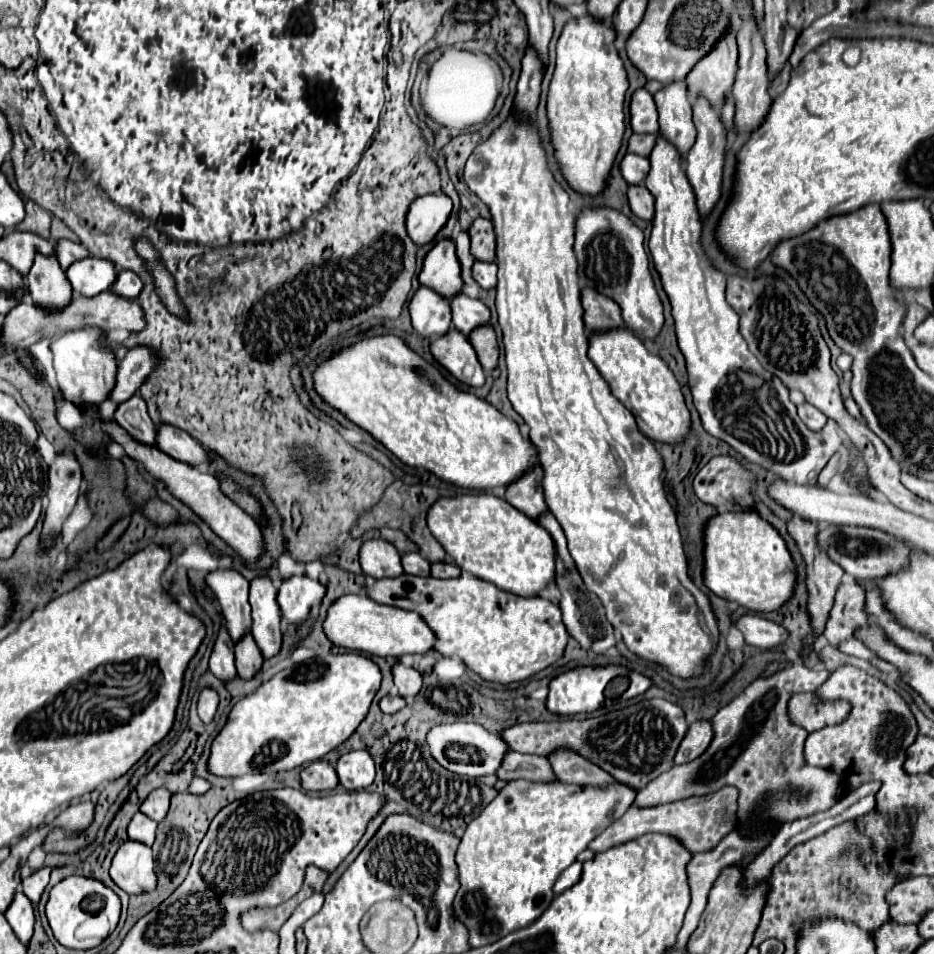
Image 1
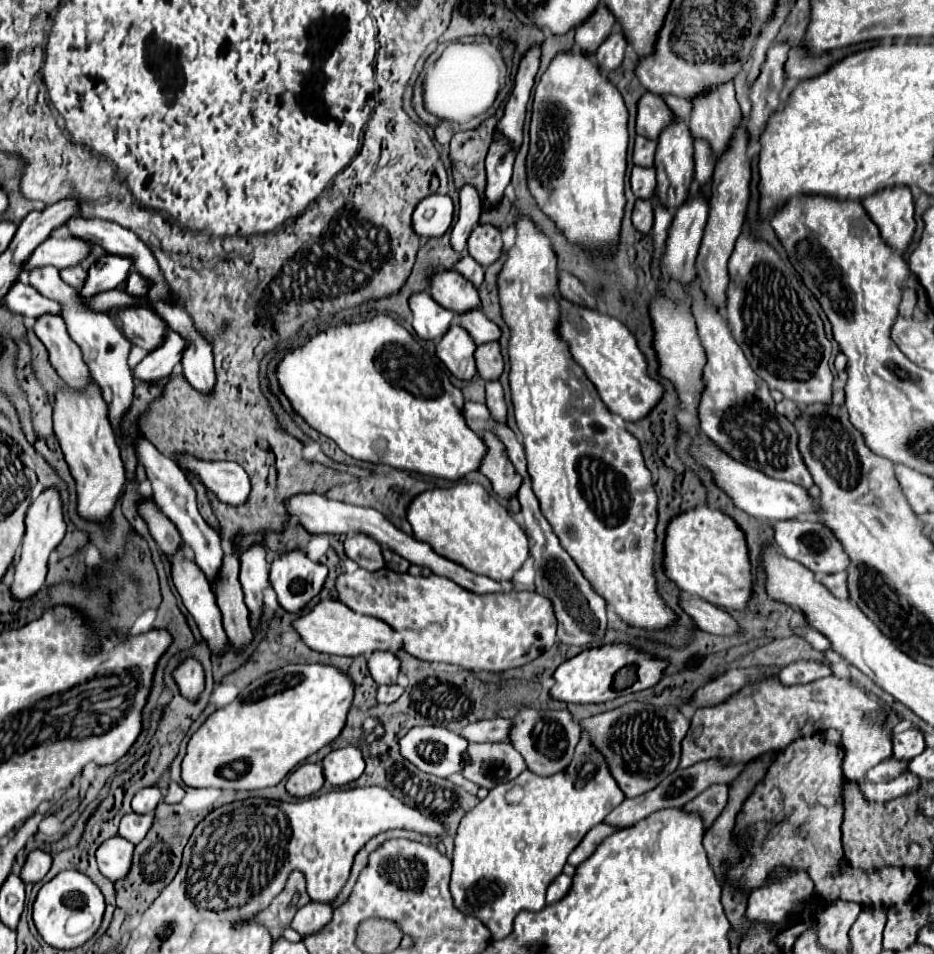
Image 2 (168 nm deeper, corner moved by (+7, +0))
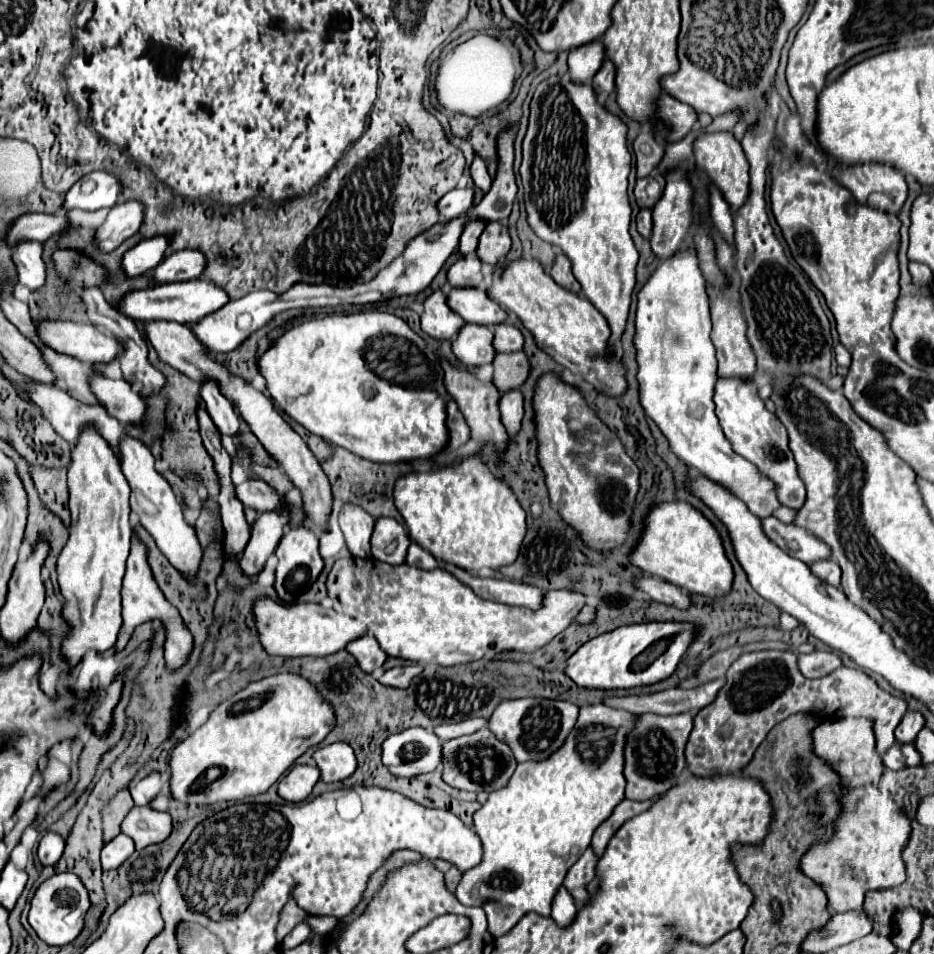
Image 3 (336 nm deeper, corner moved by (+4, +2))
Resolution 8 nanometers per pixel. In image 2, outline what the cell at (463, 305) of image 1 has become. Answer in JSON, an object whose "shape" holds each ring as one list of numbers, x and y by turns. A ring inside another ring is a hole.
{"shape":[[481,310,461,314,459,318,461,318,461,326,465,326,469,334,473,334,473,340,477,342,477,346,487,342,497,342,501,338,501,328,493,324]]}

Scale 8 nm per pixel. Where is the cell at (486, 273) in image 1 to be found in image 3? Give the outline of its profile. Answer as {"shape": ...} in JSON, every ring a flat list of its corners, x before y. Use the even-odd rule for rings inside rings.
{"shape":[[464,256,448,270,448,282,456,288,474,286,478,288,482,282,482,262,478,256]]}

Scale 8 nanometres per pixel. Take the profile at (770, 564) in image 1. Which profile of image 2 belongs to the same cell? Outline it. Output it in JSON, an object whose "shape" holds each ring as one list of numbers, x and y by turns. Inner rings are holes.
{"shape":[[695,506,693,510,685,510,671,518,665,536,663,570,679,590,697,594,715,606,741,610,745,608,745,602,749,602,753,574,745,534,735,520,719,510]]}

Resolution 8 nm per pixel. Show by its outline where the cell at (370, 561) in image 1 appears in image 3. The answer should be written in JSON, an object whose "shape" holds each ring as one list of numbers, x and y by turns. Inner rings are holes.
{"shape":[[344,504,340,508,340,530,344,532,346,546,356,558,370,558,370,536,374,530,374,520,362,508]]}

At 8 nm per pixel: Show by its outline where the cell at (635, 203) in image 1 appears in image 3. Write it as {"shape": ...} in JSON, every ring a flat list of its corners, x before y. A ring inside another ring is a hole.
{"shape":[[642,208,636,216,636,226,638,226,638,232,644,236,644,238,650,238,652,234,652,210,650,208]]}

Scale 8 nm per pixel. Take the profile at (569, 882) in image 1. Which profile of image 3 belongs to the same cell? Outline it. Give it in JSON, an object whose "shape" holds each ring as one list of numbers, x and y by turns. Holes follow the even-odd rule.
{"shape":[[560,888,552,900,552,918,560,924,560,926,568,926,572,922,572,916,576,916,576,900,572,900,572,894,568,892,568,888]]}

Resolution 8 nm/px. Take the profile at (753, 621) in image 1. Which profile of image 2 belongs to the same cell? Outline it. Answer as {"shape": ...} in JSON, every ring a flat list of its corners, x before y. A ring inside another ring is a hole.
{"shape":[[681,594,679,596,679,606,693,618,693,622,709,632,709,634,719,634,719,636,729,636,737,632,737,622,733,622,733,618,719,610,717,606,697,598,697,596,689,596,689,594]]}

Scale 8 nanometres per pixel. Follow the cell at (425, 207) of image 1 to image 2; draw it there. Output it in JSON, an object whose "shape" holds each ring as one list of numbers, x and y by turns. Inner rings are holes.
{"shape":[[431,194,413,212,413,230,419,236,443,236,453,222,453,200,447,194]]}

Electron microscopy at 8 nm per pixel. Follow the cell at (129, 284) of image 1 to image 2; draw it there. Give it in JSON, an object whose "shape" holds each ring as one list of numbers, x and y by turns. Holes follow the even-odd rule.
{"shape":[[133,272,133,274,129,276,129,282,125,284,125,288,127,288,129,294,133,294,133,296,147,296,147,292,149,292,149,288,151,288,151,280,145,278,145,276,141,276,139,272]]}

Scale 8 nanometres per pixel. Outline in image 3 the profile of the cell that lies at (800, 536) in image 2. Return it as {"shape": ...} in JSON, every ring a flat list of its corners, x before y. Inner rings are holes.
{"shape":[[768,516,762,520,762,528,766,536,792,558,798,558,806,564,832,558,828,546,820,538,812,536,804,528,796,528,796,524,784,524,776,516]]}

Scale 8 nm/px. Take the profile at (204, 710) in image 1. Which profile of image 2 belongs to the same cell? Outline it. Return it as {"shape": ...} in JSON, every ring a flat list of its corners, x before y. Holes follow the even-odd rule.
{"shape":[[193,656,183,658,179,662,179,666,171,672,171,676,173,676,179,692,185,698,193,700,201,694,201,690,203,690,203,668,201,668,201,662,195,660]]}

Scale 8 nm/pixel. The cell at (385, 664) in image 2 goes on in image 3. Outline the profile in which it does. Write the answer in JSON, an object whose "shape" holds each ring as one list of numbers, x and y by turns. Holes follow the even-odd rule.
{"shape":[[362,636,360,640,350,642,346,650,358,660,358,666,368,674,382,670,384,662,388,658,374,636]]}

